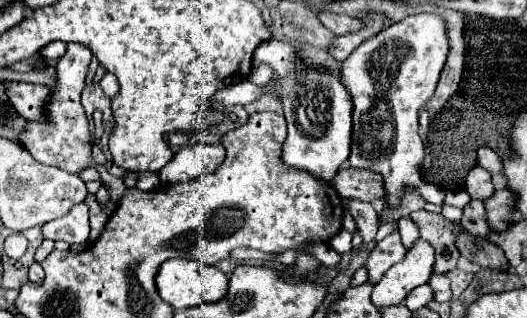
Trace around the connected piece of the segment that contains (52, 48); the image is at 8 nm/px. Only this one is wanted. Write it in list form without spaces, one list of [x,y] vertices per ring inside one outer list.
[[[52,42],[40,50],[40,56],[50,62],[50,60],[58,60],[60,56],[64,56],[64,50],[66,50],[64,42]]]

